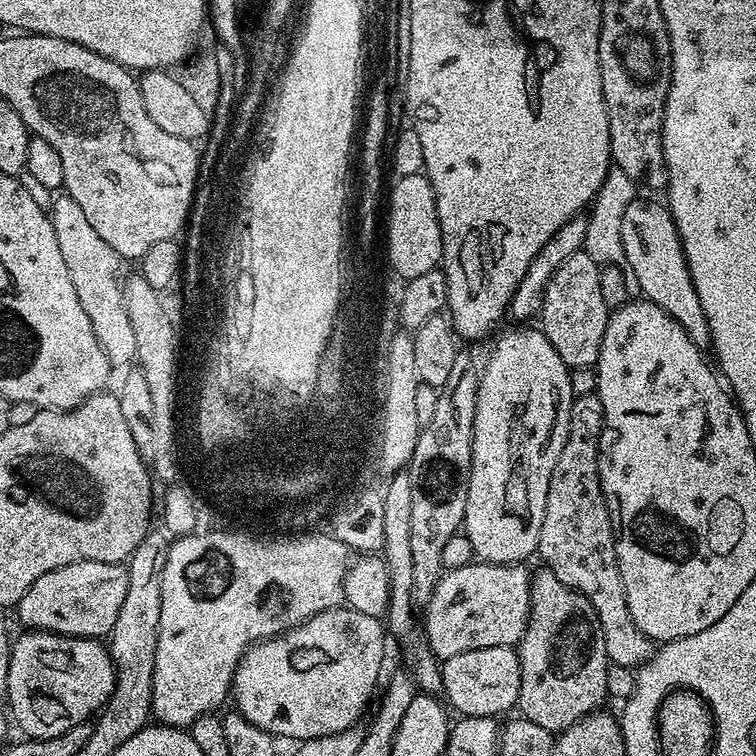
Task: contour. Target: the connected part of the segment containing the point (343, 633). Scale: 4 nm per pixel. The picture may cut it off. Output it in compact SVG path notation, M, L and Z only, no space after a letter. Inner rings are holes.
M337 606L335 608L328 608L324 612L318 612L311 616L310 619L303 620L303 622L297 624L296 627L280 633L279 636L273 636L267 640L253 644L250 648L245 648L244 657L238 662L236 673L232 679L230 696L233 701L236 699L236 704L234 704L235 709L241 712L247 720L254 722L254 726L258 726L264 732L269 732L272 737L281 738L280 736L285 736L288 740L296 740L295 742L322 738L323 736L329 736L335 732L351 728L359 721L356 719L363 714L364 707L372 700L372 695L374 695L373 700L377 695L378 685L381 683L380 667L384 664L384 638L386 640L385 625L377 617L370 614L362 614L358 610L347 606Z

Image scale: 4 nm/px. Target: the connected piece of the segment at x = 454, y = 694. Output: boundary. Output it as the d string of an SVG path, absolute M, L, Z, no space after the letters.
M490 646L482 650L466 650L462 654L454 654L450 659L443 661L441 667L442 682L444 683L443 699L453 713L460 716L495 716L503 717L503 712L508 712L517 707L522 686L522 666L520 653L515 647Z

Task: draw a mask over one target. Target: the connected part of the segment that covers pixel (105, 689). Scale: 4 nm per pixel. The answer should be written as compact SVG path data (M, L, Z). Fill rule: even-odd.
M47 630L21 633L12 642L6 699L14 720L16 715L24 727L23 735L45 740L95 717L116 688L116 666L109 649L90 636L61 636Z

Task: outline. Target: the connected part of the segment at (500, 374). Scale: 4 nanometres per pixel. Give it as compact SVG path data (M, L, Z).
M516 326L513 332L504 332L497 338L488 361L483 361L480 370L472 431L472 465L462 525L463 535L470 538L473 553L483 563L516 564L527 561L527 556L537 551L542 518L546 518L550 474L554 474L554 462L558 462L562 446L566 446L573 399L570 369L558 358L558 350L550 346L539 327Z

